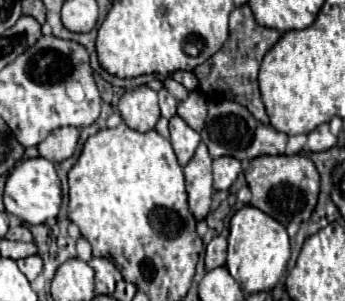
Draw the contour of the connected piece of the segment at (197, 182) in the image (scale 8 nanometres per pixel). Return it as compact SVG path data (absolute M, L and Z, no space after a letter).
M204 143L198 145L194 157L184 167L186 191L190 199L190 209L196 219L204 219L210 211L212 203L212 157Z

